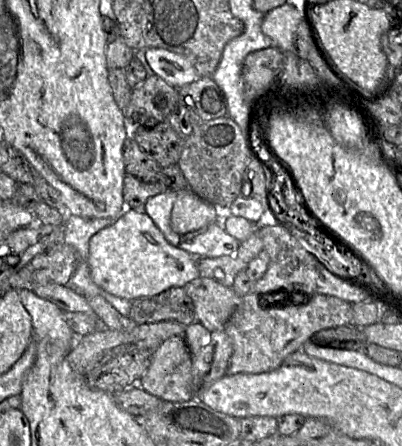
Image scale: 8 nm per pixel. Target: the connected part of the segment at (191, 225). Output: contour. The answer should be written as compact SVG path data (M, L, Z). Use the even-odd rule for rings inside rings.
M186 188L178 191L171 211L170 225L174 232L184 235L217 222L221 214L222 211L217 207Z

